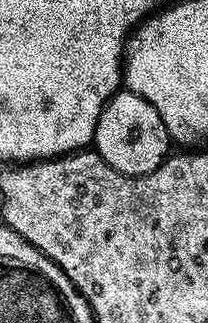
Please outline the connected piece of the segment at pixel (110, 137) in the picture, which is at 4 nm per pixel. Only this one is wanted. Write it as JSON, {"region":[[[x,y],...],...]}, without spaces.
{"region":[[[126,89],[117,90],[101,109],[92,144],[113,170],[128,177],[143,177],[157,170],[171,151],[171,138],[158,109],[138,93]]]}

